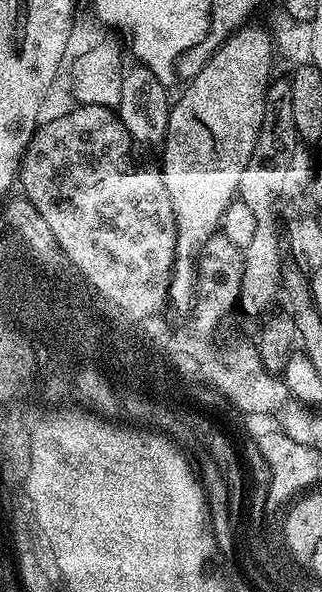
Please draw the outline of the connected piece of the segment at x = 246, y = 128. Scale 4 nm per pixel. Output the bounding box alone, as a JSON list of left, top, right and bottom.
[160,23,274,310]

